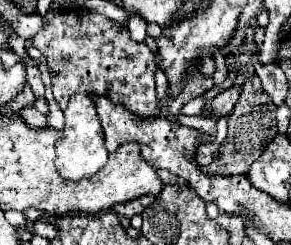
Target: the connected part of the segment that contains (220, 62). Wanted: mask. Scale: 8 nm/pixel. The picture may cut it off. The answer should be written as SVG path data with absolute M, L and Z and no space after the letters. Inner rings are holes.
M215 50L215 74L213 74L213 80L215 84L221 84L227 76L227 64L225 64L225 56L221 50Z

